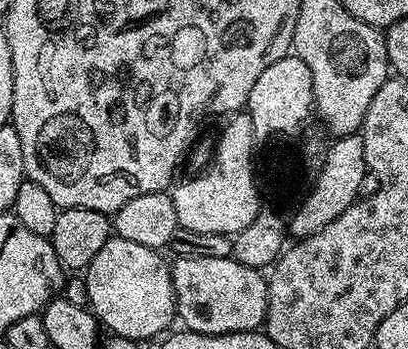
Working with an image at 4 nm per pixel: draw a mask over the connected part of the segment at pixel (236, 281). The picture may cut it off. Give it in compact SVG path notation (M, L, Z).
M178 257L169 270L173 294L177 300L176 316L190 333L251 333L260 330L267 315L269 283L266 274L231 257L191 259Z

